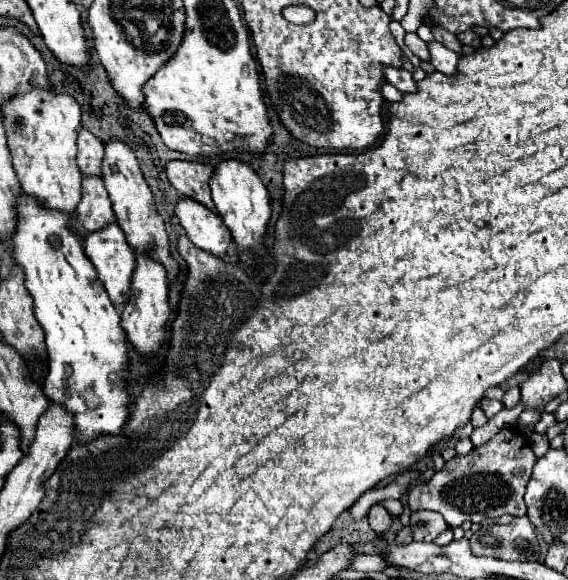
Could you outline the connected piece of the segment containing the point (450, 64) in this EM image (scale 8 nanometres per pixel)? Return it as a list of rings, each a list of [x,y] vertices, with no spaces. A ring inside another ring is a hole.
[[[433,41],[429,43],[429,53],[431,53],[431,65],[443,73],[443,75],[455,75],[457,73],[457,61],[459,61],[459,55],[449,51],[447,47],[443,47],[441,43]]]

